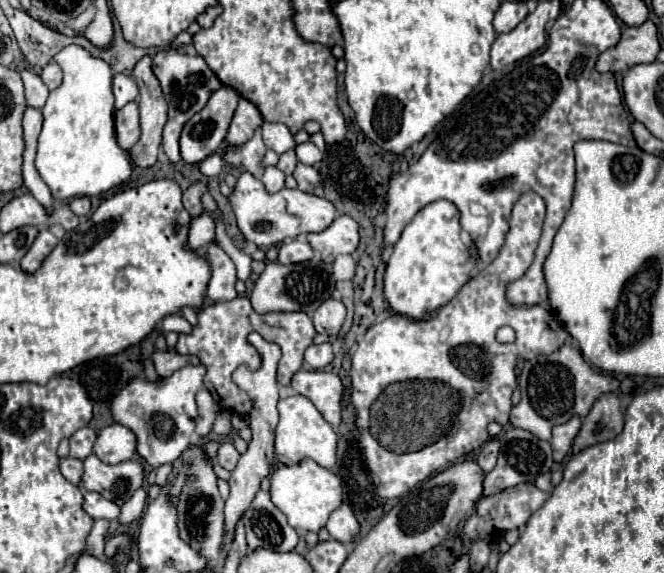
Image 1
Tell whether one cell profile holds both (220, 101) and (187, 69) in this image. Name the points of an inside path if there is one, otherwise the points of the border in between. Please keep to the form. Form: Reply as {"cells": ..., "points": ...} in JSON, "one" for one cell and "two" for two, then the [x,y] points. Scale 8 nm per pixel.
{"cells":"two","points":[[182,159],[180,139],[185,124],[197,112],[200,112],[207,105],[209,98],[224,85]]}

